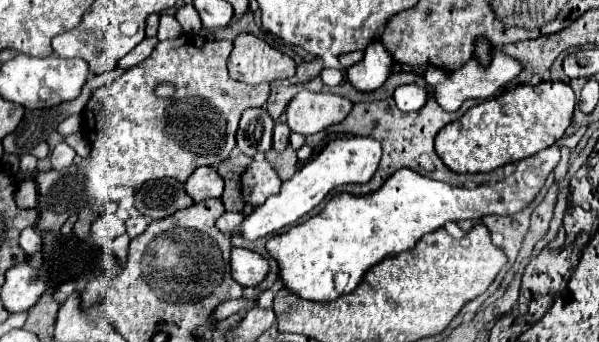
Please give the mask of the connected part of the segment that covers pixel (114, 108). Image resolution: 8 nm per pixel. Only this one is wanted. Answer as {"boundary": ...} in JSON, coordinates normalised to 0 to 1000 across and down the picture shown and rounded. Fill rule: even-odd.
{"boundary":[[[304,96],[297,114],[267,120],[254,161],[240,173],[234,190],[214,202],[204,225],[187,243],[160,260],[137,330],[140,342],[140,401],[150,424],[147,488],[167,506],[184,541],[214,541],[230,547],[250,523],[290,518],[297,529],[311,529],[324,494],[337,482],[361,488],[371,465],[377,465],[394,430],[394,377],[407,319],[434,313],[444,301],[451,278],[451,249],[411,249],[384,231],[377,178],[387,155],[387,120],[347,114],[337,102]],[[267,243],[287,243],[294,272],[284,289],[270,289],[260,278],[260,254]]]}

